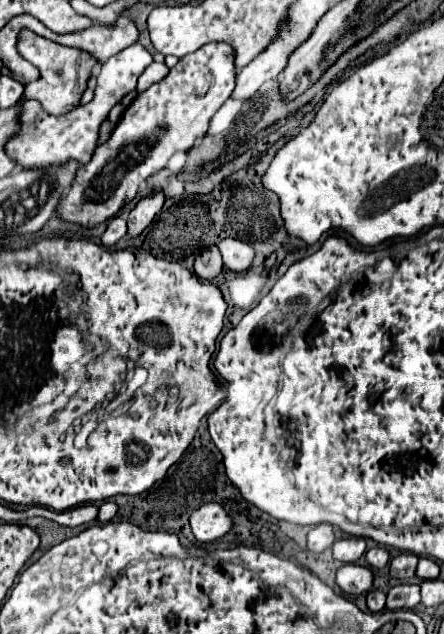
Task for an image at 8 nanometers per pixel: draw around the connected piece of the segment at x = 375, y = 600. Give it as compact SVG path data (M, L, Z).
M370 590L366 594L366 604L368 604L368 610L370 612L380 612L384 610L384 602L386 602L386 594L380 592L380 590Z

